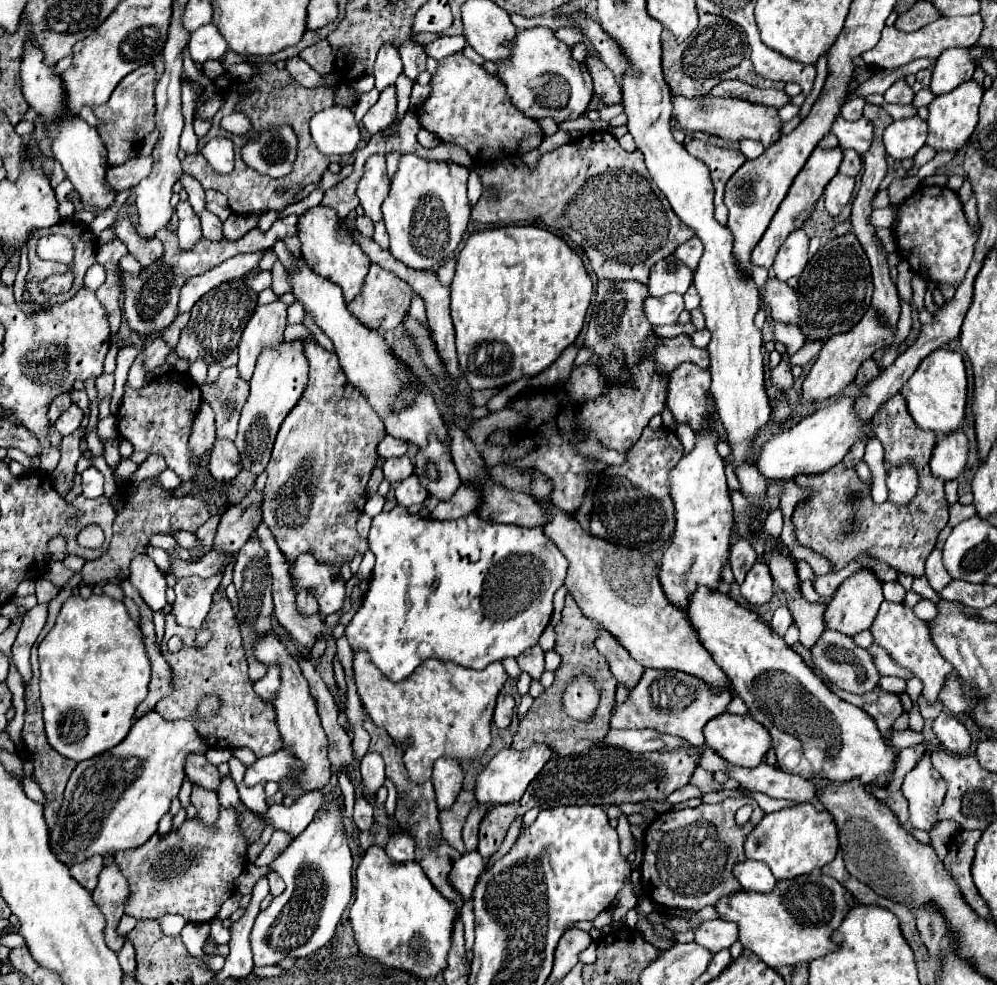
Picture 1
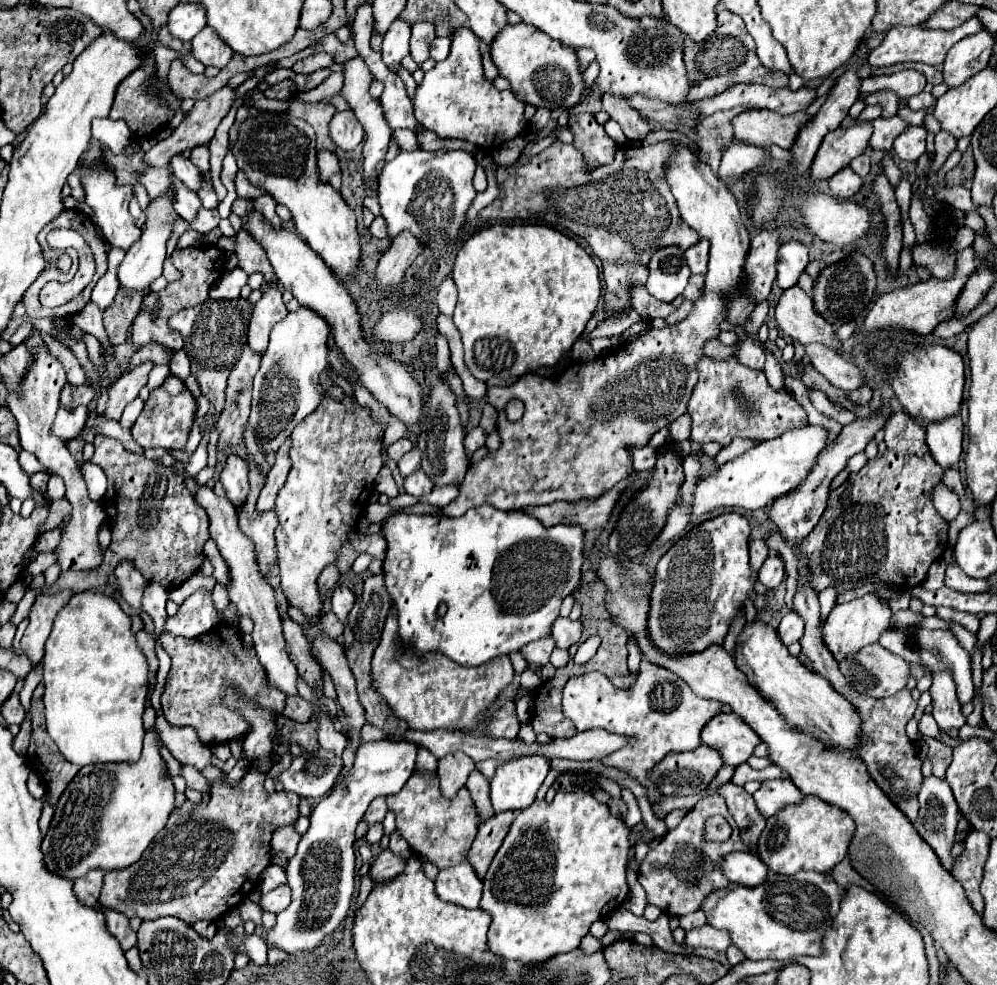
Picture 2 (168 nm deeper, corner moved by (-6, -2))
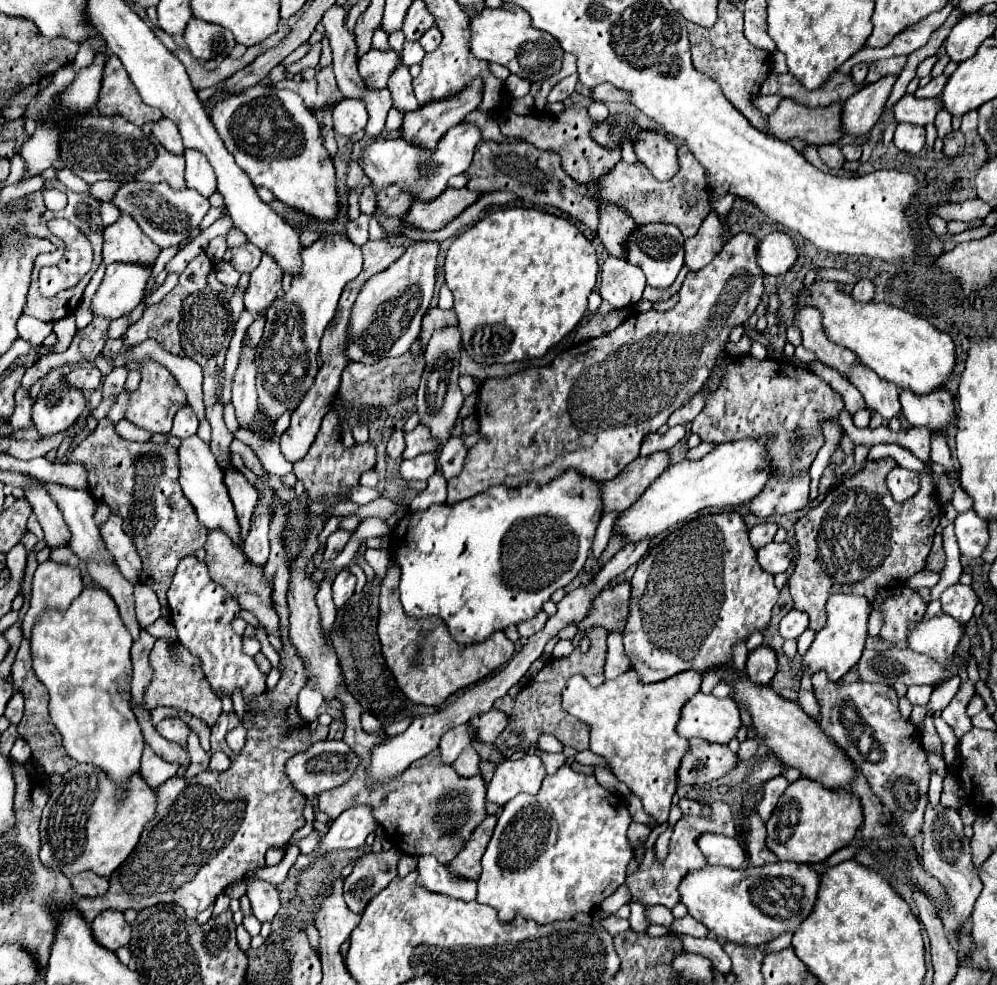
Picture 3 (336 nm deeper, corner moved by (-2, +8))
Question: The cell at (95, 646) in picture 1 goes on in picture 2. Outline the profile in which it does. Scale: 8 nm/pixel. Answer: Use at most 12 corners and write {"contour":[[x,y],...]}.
{"contour":[[75,593],[43,657],[69,763],[135,763],[147,661],[113,597]]}

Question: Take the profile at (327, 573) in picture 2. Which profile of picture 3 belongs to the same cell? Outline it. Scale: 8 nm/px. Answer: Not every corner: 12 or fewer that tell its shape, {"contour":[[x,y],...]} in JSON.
{"contour":[[337,529],[327,537],[323,561],[333,561],[351,533]]}

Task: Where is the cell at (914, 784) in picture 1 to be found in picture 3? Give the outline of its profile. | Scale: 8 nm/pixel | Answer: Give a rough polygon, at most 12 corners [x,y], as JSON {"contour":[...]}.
{"contour":[[927,801],[923,867],[945,885],[949,941],[981,893],[959,813]]}

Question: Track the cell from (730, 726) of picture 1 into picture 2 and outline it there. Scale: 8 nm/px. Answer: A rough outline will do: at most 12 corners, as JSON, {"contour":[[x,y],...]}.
{"contour":[[717,713],[701,743],[741,765],[761,739],[735,713]]}

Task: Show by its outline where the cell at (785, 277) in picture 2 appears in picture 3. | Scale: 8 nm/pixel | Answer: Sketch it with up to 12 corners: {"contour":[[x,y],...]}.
{"contour":[[781,231],[759,241],[765,275],[785,275],[797,261],[795,241]]}

